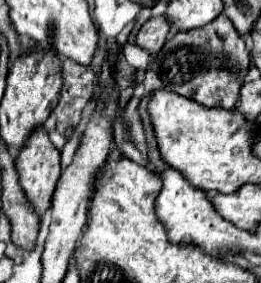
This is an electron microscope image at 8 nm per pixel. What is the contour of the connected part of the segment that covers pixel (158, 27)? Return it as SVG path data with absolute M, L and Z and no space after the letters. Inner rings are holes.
M152 17L138 31L136 45L146 49L150 55L156 55L162 49L162 45L166 43L168 33L170 33L170 25L168 25L166 17Z

